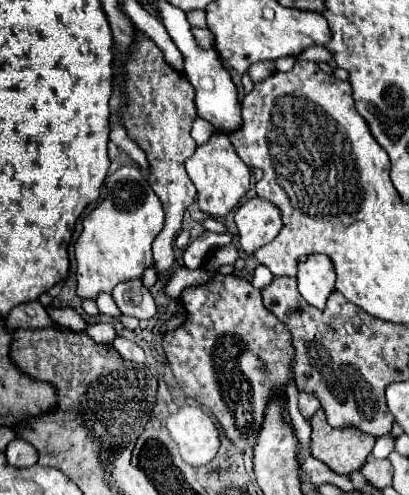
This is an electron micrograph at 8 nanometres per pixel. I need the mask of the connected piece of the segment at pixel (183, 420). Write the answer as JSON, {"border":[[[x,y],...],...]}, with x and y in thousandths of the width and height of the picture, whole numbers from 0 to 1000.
{"border":[[[447,822],[438,834],[418,838],[408,867],[462,939],[491,943],[531,923],[540,903],[535,867],[487,822]]]}

